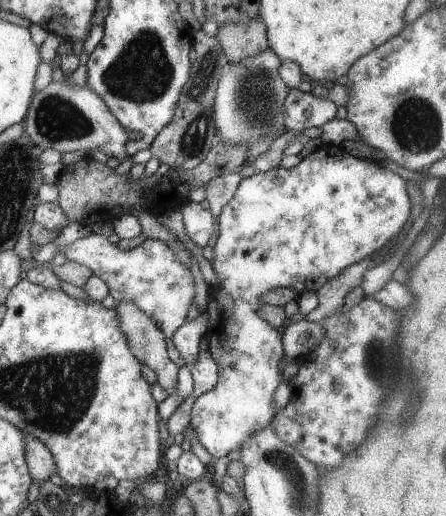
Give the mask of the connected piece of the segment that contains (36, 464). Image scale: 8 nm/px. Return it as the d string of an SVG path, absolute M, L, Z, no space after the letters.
M25 436L23 443L25 463L34 483L47 481L50 475L57 473L52 455L39 440Z

